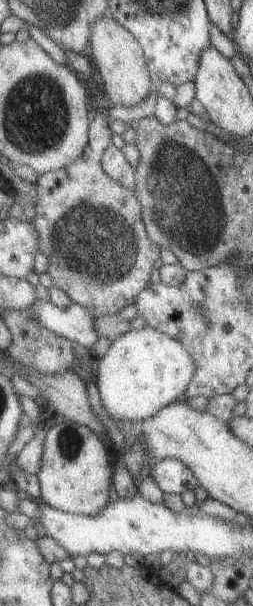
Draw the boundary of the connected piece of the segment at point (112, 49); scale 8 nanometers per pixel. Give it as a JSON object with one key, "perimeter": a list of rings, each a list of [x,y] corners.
{"perimeter":[[[96,17],[92,21],[87,40],[88,59],[97,67],[105,97],[113,106],[129,107],[144,100],[153,90],[153,83],[145,65],[141,46],[135,38],[112,17]]]}

